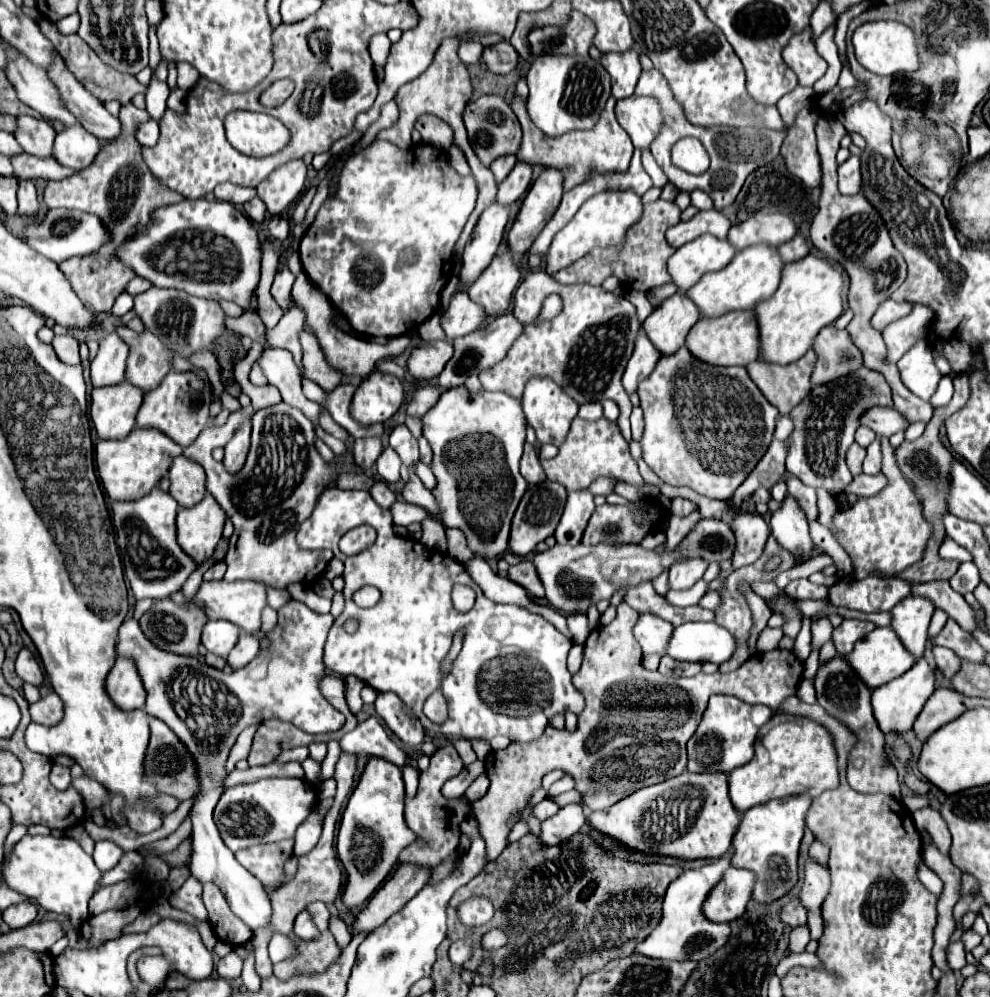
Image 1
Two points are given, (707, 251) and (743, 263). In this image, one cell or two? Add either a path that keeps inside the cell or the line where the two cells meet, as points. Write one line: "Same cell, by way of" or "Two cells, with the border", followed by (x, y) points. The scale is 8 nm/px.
Two cells, with the border (686, 293), (704, 274), (720, 271), (722, 268), (725, 268), (732, 261), (732, 258), (735, 258), (737, 251)

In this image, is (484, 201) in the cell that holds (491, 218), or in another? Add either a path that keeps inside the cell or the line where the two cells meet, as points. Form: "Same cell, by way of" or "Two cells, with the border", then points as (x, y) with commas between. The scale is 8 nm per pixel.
Two cells, with the border (459, 261), (465, 245), (471, 239), (473, 229), (476, 227), (482, 212), (495, 201)

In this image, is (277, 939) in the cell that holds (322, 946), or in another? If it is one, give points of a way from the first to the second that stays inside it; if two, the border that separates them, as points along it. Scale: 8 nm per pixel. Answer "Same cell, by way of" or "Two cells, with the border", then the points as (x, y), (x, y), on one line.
Two cells, with the border (273, 965), (295, 955), (295, 944), (289, 935)

